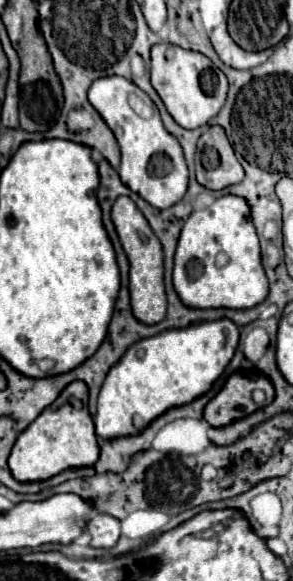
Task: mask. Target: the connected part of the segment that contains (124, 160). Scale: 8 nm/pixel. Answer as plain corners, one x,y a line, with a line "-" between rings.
111,75
95,79
89,87
89,103
99,111
115,133
121,147
121,181
157,209
167,209
183,199
189,183
189,171
179,141
163,127
159,109
133,81

